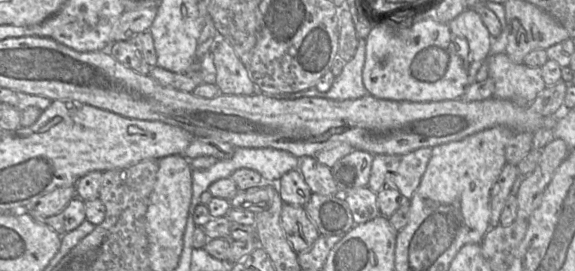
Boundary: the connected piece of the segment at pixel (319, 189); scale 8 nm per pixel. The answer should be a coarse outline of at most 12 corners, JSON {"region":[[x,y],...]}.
{"region":[[313,156],[298,158],[297,169],[311,193],[338,193],[331,169]]}

